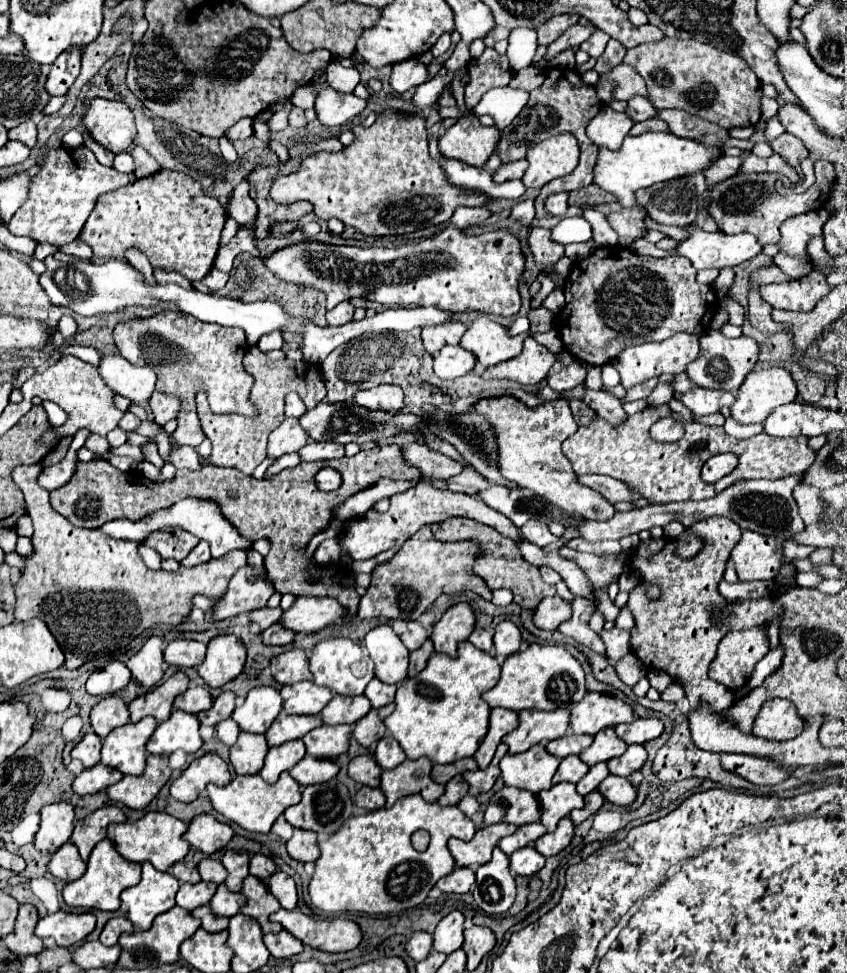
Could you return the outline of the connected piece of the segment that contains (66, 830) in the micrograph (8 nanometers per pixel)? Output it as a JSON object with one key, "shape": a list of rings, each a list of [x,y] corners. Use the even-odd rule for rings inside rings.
{"shape":[[[56,802],[42,808],[42,822],[36,834],[34,846],[40,852],[56,852],[66,844],[74,830],[74,806],[68,802]]]}

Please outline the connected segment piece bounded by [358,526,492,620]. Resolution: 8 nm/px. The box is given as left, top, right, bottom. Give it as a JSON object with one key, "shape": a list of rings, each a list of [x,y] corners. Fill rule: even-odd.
{"shape":[[[422,526],[412,538],[408,538],[408,542],[404,542],[402,550],[390,562],[380,564],[372,572],[372,584],[360,600],[358,618],[360,620],[370,620],[370,618],[418,620],[442,592],[454,594],[462,590],[472,590],[484,600],[490,600],[492,592],[488,590],[488,586],[484,586],[484,580],[472,572],[474,558],[478,558],[480,554],[482,550],[476,540],[438,542],[432,536],[430,526]]]}

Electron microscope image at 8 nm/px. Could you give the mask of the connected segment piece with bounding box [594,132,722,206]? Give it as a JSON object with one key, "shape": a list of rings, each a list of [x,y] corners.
{"shape":[[[646,132],[640,136],[626,136],[620,150],[608,150],[604,146],[598,150],[594,184],[614,194],[618,202],[624,202],[624,206],[636,206],[634,192],[638,188],[648,188],[656,182],[666,182],[682,174],[702,172],[716,158],[716,154],[720,156],[722,148],[710,148],[702,142],[678,138],[672,132]]]}

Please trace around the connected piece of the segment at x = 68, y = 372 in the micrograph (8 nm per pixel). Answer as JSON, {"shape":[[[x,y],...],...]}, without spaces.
{"shape":[[[64,356],[56,364],[52,364],[48,370],[38,372],[32,378],[28,378],[22,384],[22,394],[24,394],[24,398],[38,396],[42,400],[56,402],[68,414],[68,420],[62,426],[58,426],[56,430],[48,430],[40,438],[40,444],[46,448],[52,448],[56,444],[56,440],[60,440],[64,436],[74,436],[80,428],[106,436],[110,430],[114,430],[118,426],[120,418],[124,416],[124,412],[120,412],[114,406],[116,392],[104,384],[102,376],[98,374],[98,370],[92,364],[86,364],[76,356]]]}

